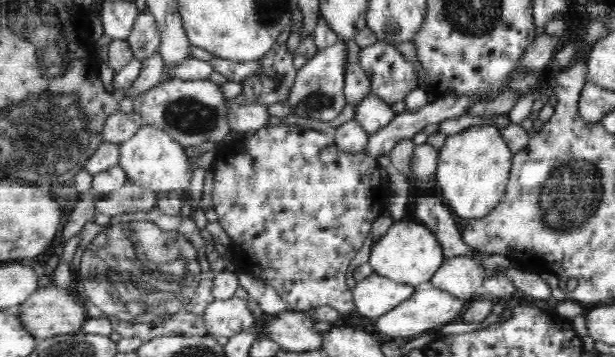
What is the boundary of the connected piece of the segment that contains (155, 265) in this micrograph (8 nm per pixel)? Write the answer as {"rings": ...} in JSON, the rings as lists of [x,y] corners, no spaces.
{"rings":[[[154,207],[149,211],[138,211],[134,213],[122,213],[116,218],[111,216],[108,223],[103,227],[90,219],[79,232],[80,243],[75,251],[71,268],[77,277],[72,290],[77,295],[78,301],[87,308],[87,316],[90,318],[107,317],[111,322],[111,327],[116,338],[140,338],[142,341],[150,341],[160,336],[182,335],[182,336],[203,336],[208,335],[206,323],[204,322],[204,312],[206,307],[214,300],[211,293],[213,280],[217,271],[210,268],[206,260],[205,246],[208,242],[200,235],[200,229],[191,216],[181,215],[170,216],[164,214],[160,209]]]}

